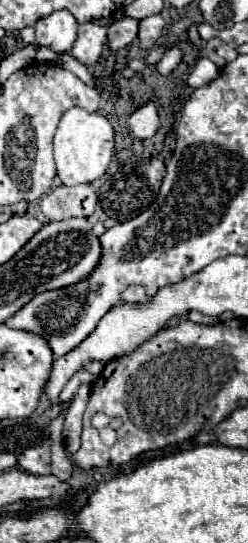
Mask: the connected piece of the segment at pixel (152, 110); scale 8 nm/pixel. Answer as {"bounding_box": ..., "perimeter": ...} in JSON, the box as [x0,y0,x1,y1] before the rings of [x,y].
{"bounding_box":[129,102,159,140],"perimeter":[[[149,102],[149,104],[141,106],[137,112],[133,112],[129,118],[129,126],[131,126],[133,136],[137,136],[141,140],[151,138],[159,128],[159,116],[157,116],[155,104]]]}

